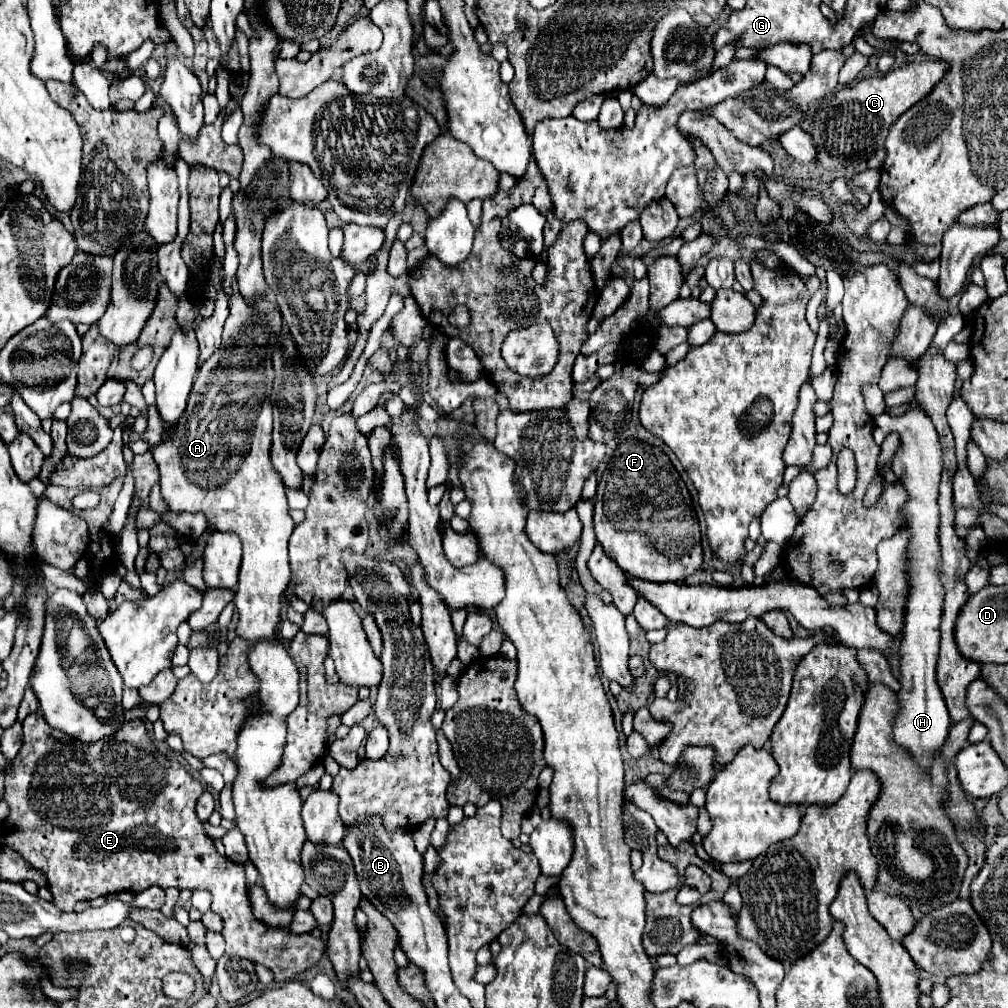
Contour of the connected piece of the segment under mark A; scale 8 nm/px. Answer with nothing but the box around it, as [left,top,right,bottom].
[152,278,306,910]

